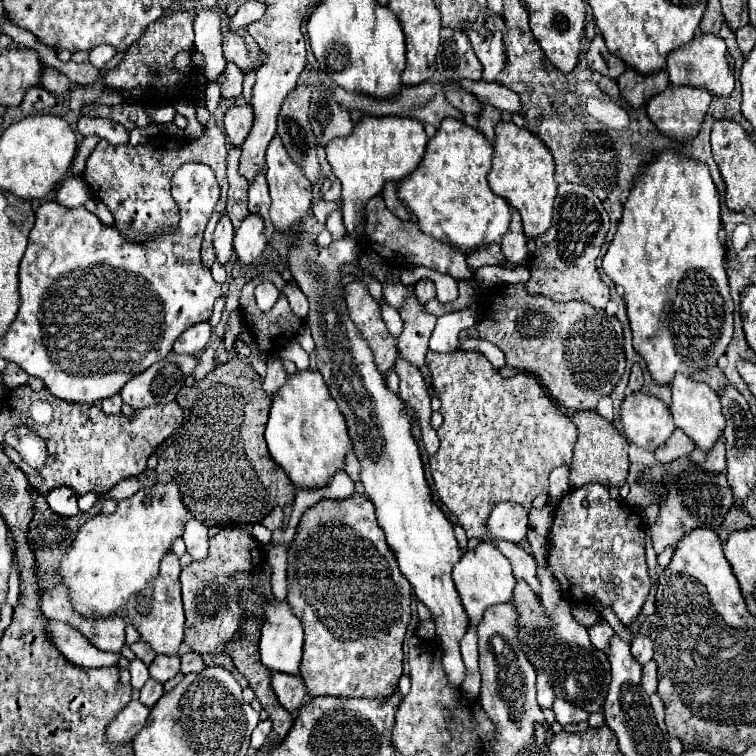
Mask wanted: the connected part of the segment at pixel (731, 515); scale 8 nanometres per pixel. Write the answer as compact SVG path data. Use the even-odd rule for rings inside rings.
M734 504L734 506L728 510L728 514L726 514L724 526L726 526L730 532L732 532L732 530L740 530L740 528L748 528L748 526L752 526L752 518L748 516L748 512L746 512L742 506Z

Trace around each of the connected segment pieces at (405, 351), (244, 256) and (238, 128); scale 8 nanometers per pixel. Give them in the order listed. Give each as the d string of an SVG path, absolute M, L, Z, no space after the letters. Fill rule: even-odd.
M408 284L408 296L404 304L398 308L400 318L404 322L404 330L398 336L400 354L414 366L424 366L424 358L428 352L428 338L436 326L436 316L424 310L414 296L414 286Z
M248 214L242 226L234 236L234 252L242 264L252 264L262 250L266 248L268 240L264 236L264 220L256 214Z
M248 104L232 106L224 114L224 130L234 148L246 140L248 132L252 130L252 120L254 120L254 112L252 112L252 106Z

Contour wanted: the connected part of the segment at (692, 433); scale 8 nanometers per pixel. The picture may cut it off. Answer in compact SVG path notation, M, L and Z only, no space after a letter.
M676 374L674 380L670 382L670 388L672 388L670 412L674 416L676 426L682 428L696 442L696 446L700 446L702 450L710 450L724 430L724 416L720 412L720 400L716 392L706 382L698 382L684 374Z

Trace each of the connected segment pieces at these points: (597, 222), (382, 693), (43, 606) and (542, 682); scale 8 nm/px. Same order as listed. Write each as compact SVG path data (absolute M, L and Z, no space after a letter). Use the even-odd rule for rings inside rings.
M560 184L554 204L552 226L544 236L536 238L536 250L530 256L530 280L526 282L528 294L542 294L554 302L584 300L598 310L604 310L610 300L608 286L600 280L596 258L608 232L608 212L598 196L582 184Z
M354 494L346 500L320 500L318 504L310 506L296 528L296 536L290 542L288 548L288 596L286 602L300 618L304 626L304 656L302 656L302 666L300 666L300 676L304 680L304 686L308 690L310 698L316 696L336 696L336 698L388 698L396 692L400 676L403 675L403 650L402 645L406 636L406 628L410 622L410 598L412 598L412 586L408 580L402 576L398 570L396 558L392 550L388 548L384 540L384 532L380 530L376 516L374 516L374 504L364 496L364 494Z
M56 584L54 590L44 592L40 598L40 610L50 620L64 620L64 614L74 614L66 596L66 588L62 584Z
M540 672L538 674L538 704L540 708L552 708L552 702L554 702L554 692L546 680L546 674Z

